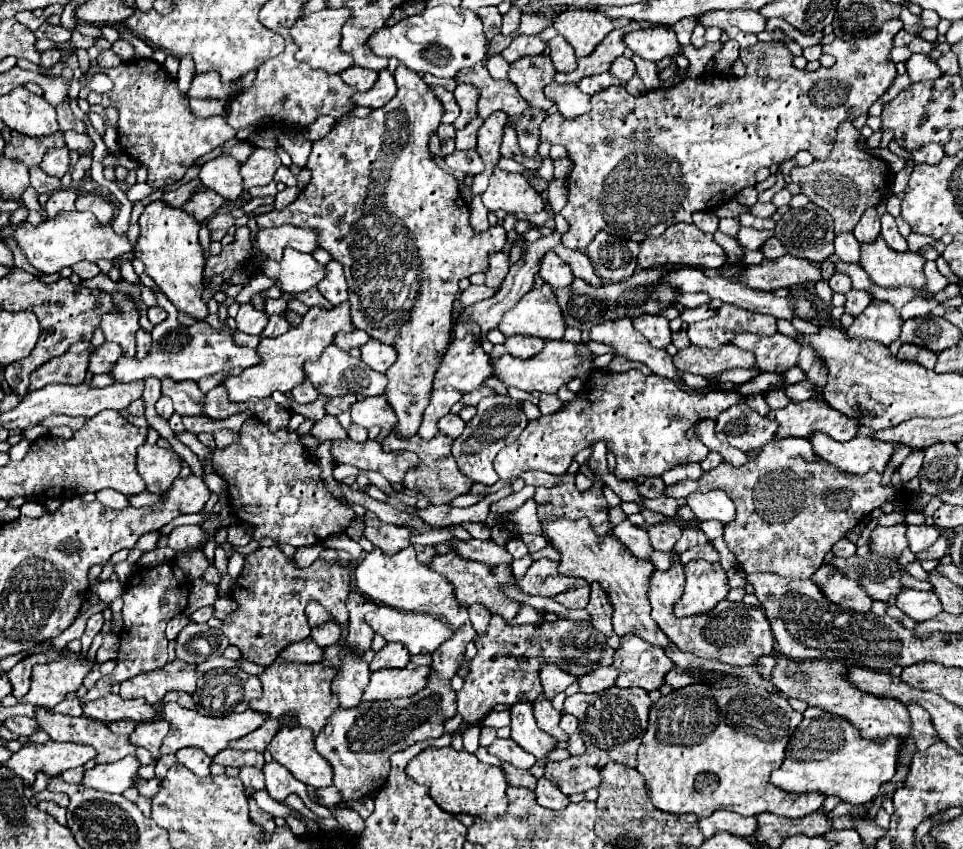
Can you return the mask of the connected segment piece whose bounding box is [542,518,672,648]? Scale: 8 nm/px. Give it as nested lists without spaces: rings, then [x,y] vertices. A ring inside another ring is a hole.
[[[558,518],[554,522],[542,522],[542,528],[544,528],[544,534],[552,540],[550,546],[554,546],[562,556],[560,566],[558,566],[560,572],[574,576],[574,578],[584,578],[590,584],[598,582],[600,588],[606,592],[606,596],[614,608],[614,612],[612,612],[614,632],[620,638],[626,634],[636,634],[636,636],[644,638],[646,642],[656,644],[660,648],[672,646],[672,642],[664,636],[664,632],[660,632],[658,624],[650,616],[650,604],[648,604],[646,592],[648,592],[648,580],[650,580],[654,566],[648,560],[634,558],[610,534],[600,544],[588,518],[580,518],[580,520]]]

